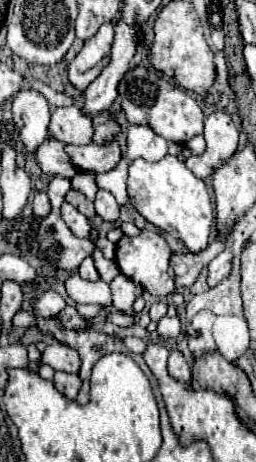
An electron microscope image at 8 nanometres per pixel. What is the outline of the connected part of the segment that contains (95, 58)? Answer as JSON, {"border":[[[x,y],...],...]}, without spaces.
{"border":[[[105,23],[95,37],[85,41],[85,47],[79,55],[69,63],[69,81],[75,89],[85,91],[95,77],[99,77],[101,69],[109,61],[109,51],[113,43],[113,23]]]}

